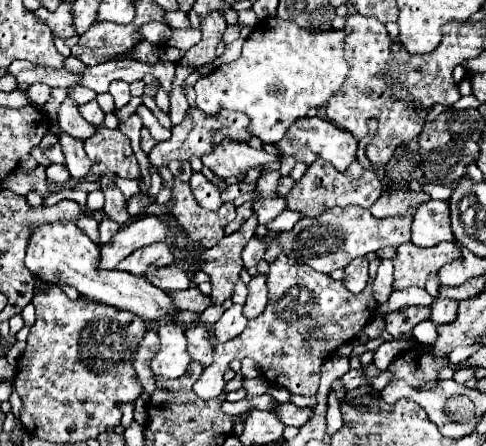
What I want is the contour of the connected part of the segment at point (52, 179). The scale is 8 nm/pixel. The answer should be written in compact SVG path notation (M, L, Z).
M51 164L47 168L47 184L63 186L69 180L71 180L71 176L69 176L69 170L65 168L65 164Z

